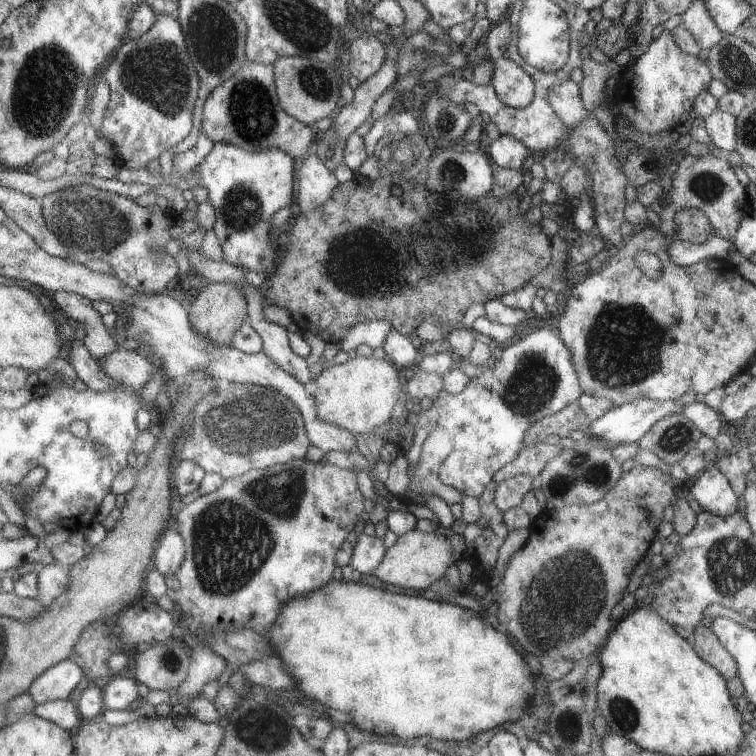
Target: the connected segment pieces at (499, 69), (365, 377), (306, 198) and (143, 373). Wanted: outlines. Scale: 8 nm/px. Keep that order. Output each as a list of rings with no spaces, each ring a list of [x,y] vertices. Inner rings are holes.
[[[509,58],[495,60],[490,85],[501,103],[514,109],[526,107],[534,96],[534,82]]]
[[[370,355],[349,357],[337,365],[326,364],[319,376],[312,380],[310,388],[316,402],[317,418],[354,435],[369,433],[389,419],[395,402],[402,395],[401,385],[393,363],[387,358]]]
[[[315,155],[307,156],[297,167],[295,202],[300,212],[309,213],[319,208],[339,183],[333,173]]]
[[[118,347],[109,356],[99,360],[99,366],[118,385],[129,386],[129,388],[141,391],[143,385],[149,382],[151,374],[153,374],[156,360],[153,362],[149,359],[139,352]]]

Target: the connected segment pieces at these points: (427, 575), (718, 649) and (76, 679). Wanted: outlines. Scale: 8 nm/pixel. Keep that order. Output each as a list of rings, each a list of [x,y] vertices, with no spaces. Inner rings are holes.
[[[416,528],[398,536],[385,551],[383,560],[373,568],[370,574],[373,574],[377,580],[399,586],[399,588],[411,588],[411,590],[423,590],[429,587],[433,582],[441,580],[449,566],[453,566],[455,559],[452,556],[453,550],[447,538],[435,532],[423,533]]]
[[[699,622],[688,640],[695,654],[707,666],[715,668],[721,675],[721,678],[728,681],[736,675],[736,664],[733,657],[721,646],[717,636],[713,634],[710,628],[705,627]]]
[[[71,658],[48,668],[29,687],[28,693],[36,704],[53,700],[67,700],[71,692],[83,682],[85,675],[79,664]]]

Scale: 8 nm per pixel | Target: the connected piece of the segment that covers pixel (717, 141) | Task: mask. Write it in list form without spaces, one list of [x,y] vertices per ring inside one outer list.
[[[715,109],[715,112],[705,116],[703,120],[709,144],[718,148],[721,153],[729,153],[734,150],[736,116]]]

